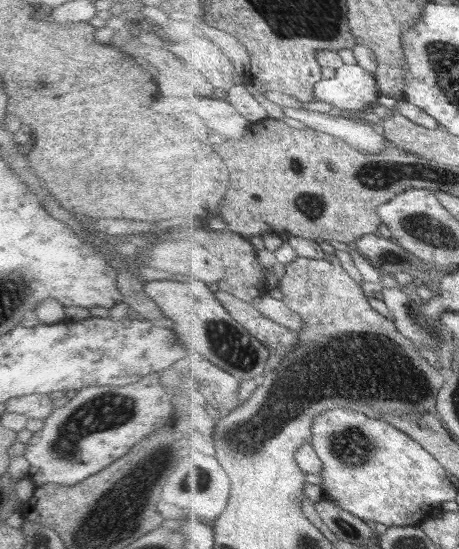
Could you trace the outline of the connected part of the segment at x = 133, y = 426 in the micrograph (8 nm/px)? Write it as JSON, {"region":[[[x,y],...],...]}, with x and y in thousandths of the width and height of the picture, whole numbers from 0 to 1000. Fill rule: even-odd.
{"region":[[[349,678],[325,679],[303,687],[292,698],[268,703],[194,703],[181,705],[150,719],[148,730],[131,741],[118,741],[102,761],[92,763],[92,780],[70,789],[54,807],[50,832],[63,843],[59,872],[78,887],[105,880],[135,885],[157,885],[190,872],[242,845],[246,838],[264,834],[277,820],[316,798],[338,780],[368,772],[373,763],[390,752],[373,740],[373,727],[346,698]]]}

